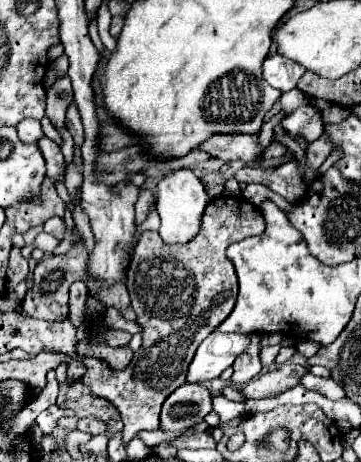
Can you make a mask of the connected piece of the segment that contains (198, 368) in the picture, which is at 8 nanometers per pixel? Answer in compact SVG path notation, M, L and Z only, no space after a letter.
M210 333L198 347L190 369L188 383L202 383L216 379L224 369L228 369L238 355L242 355L250 345L250 333Z

